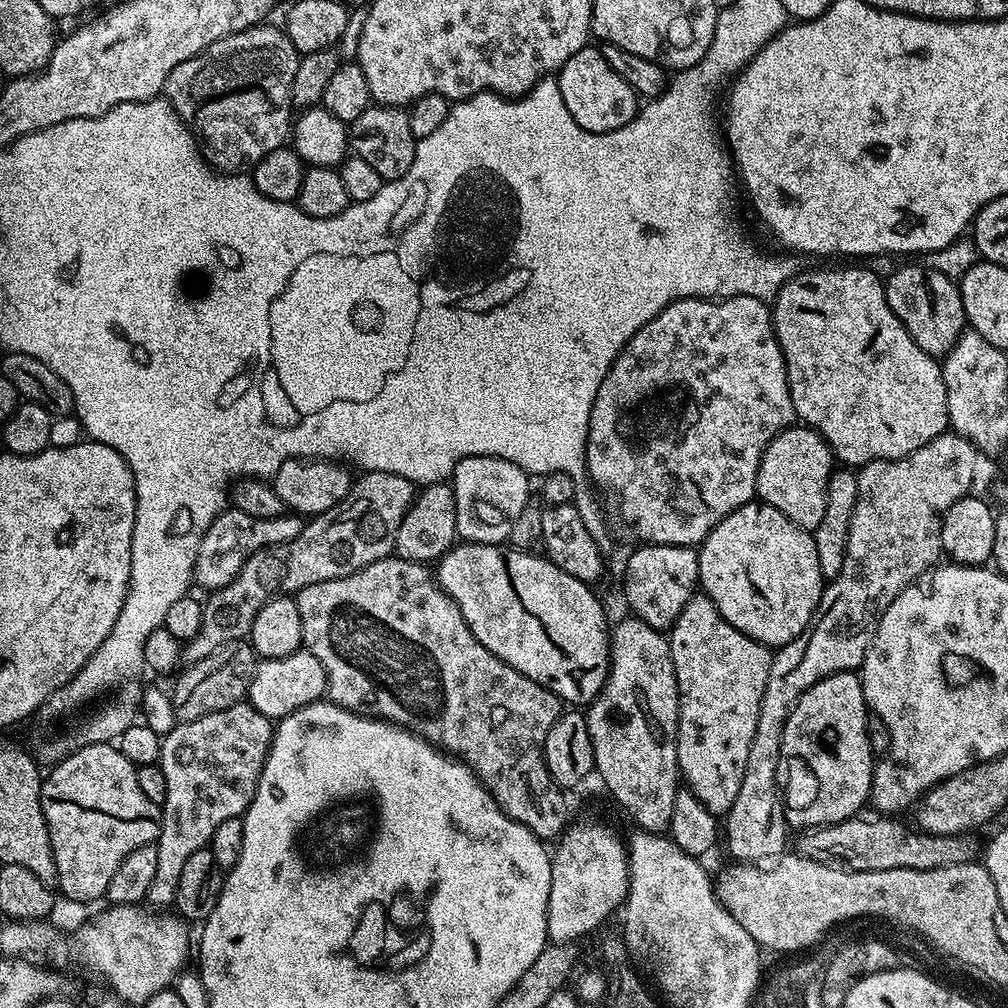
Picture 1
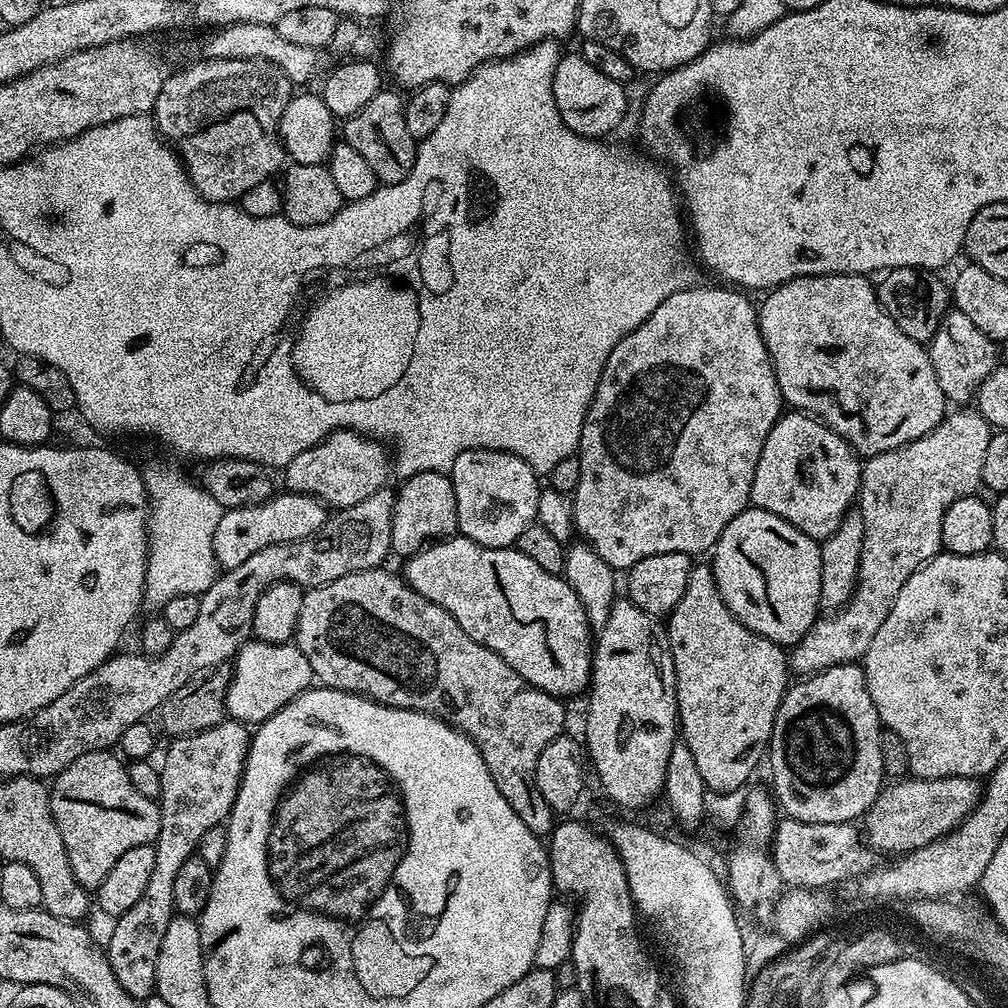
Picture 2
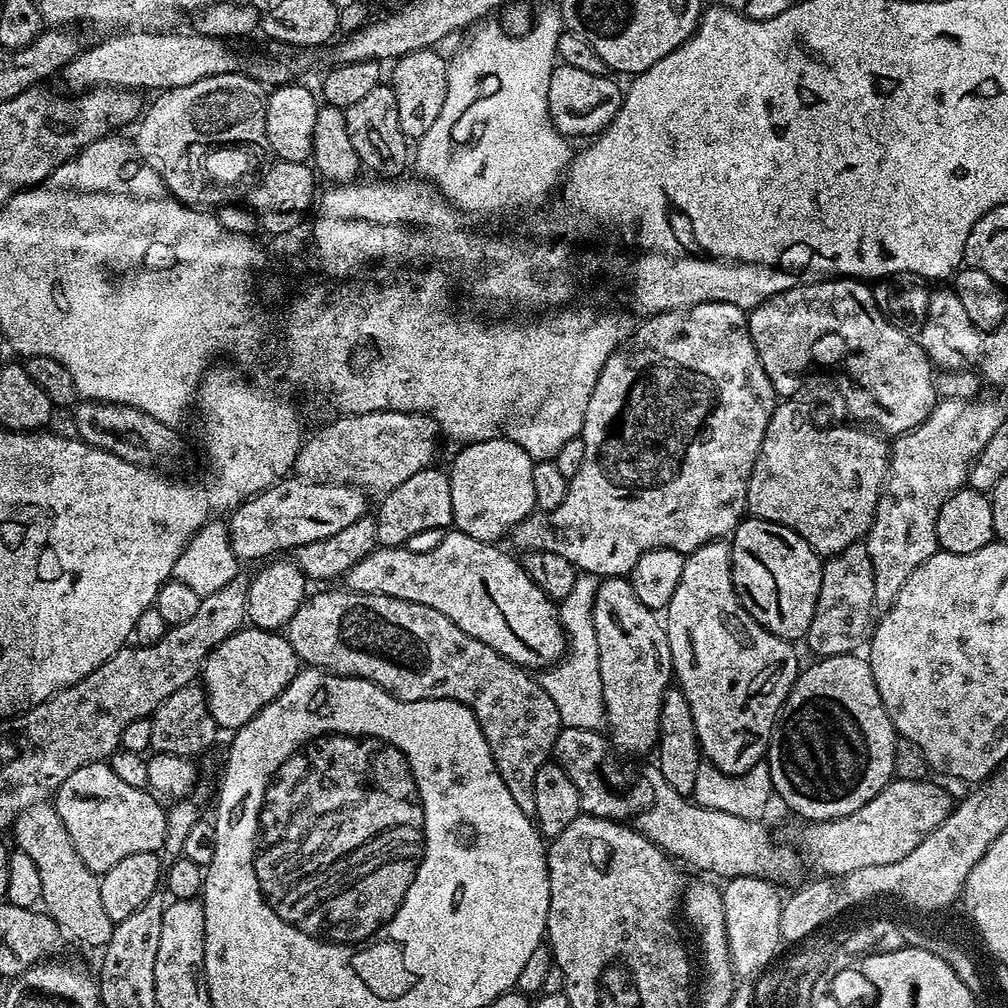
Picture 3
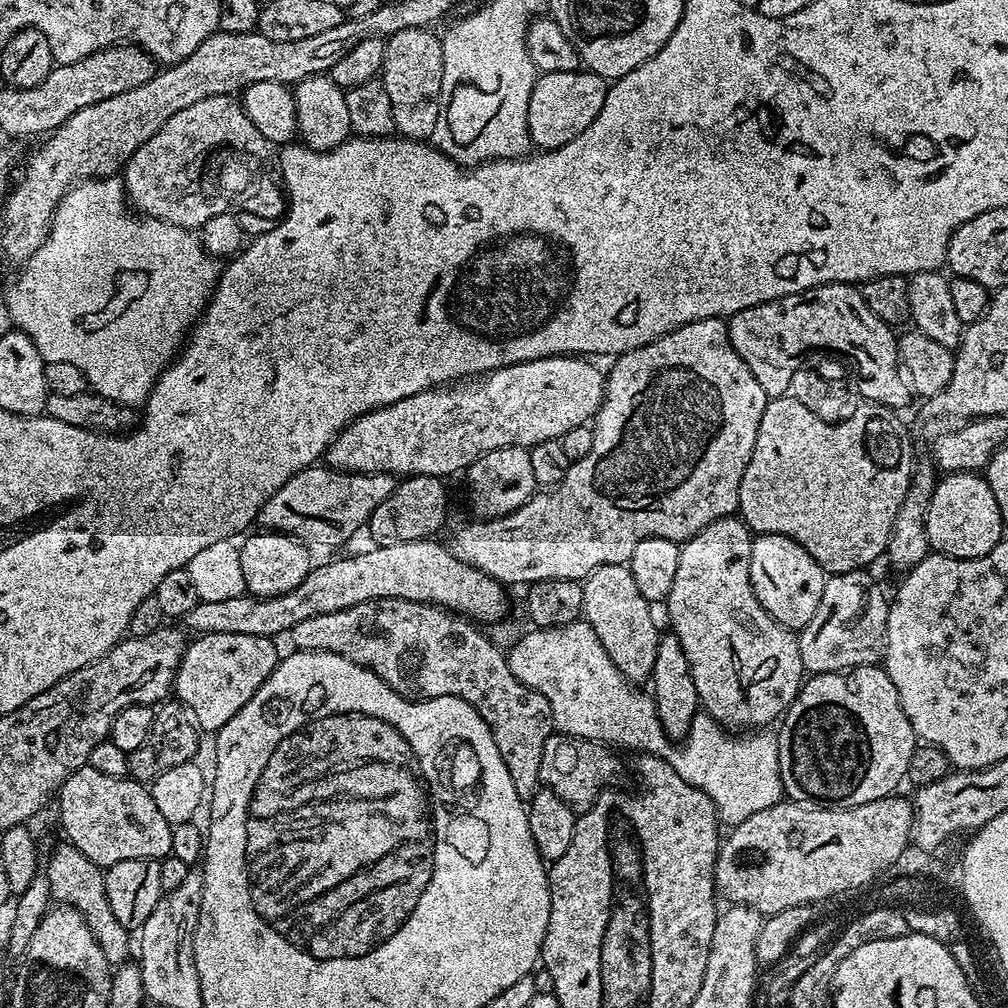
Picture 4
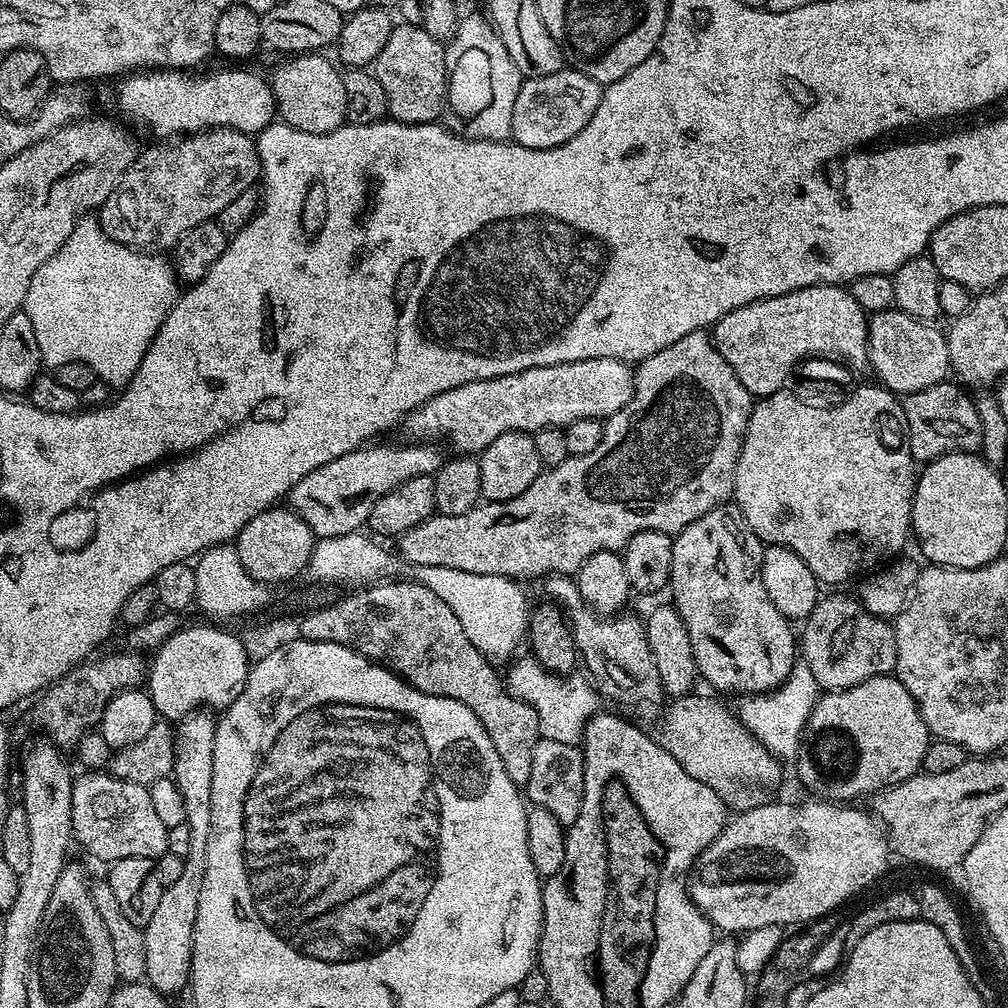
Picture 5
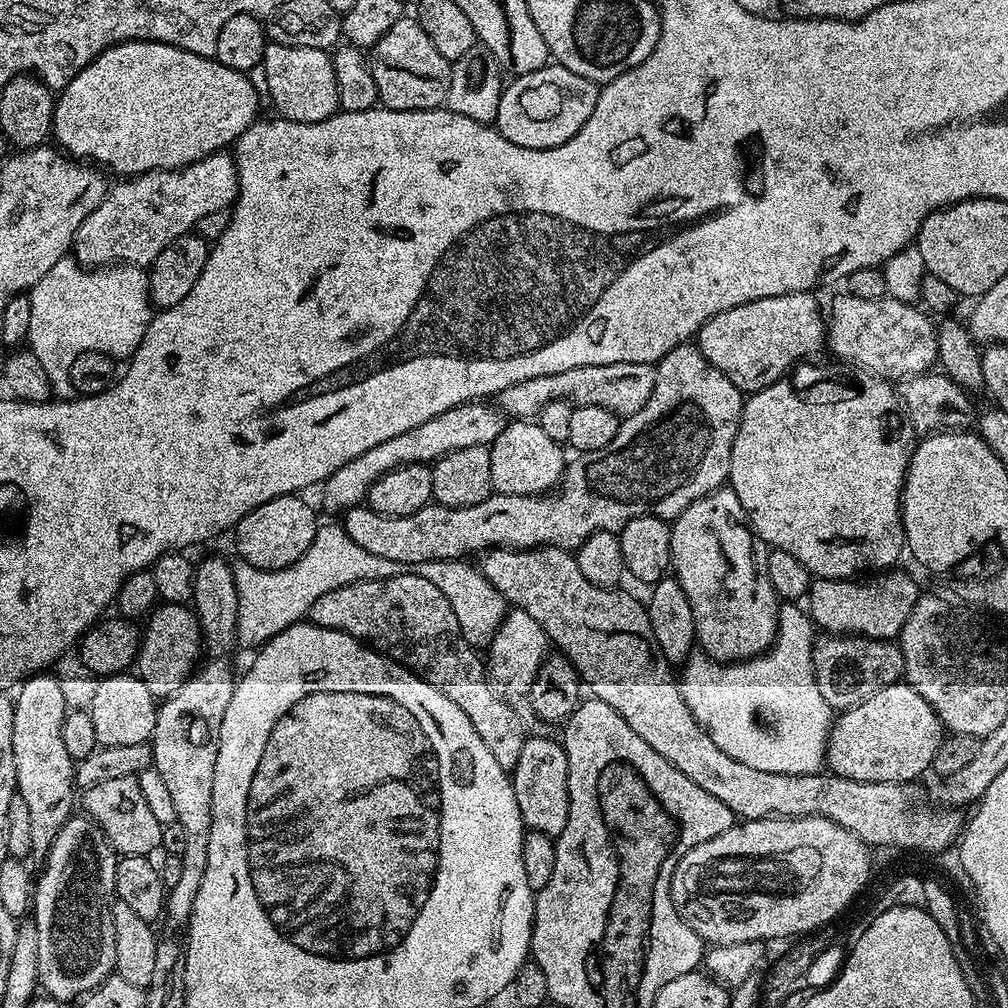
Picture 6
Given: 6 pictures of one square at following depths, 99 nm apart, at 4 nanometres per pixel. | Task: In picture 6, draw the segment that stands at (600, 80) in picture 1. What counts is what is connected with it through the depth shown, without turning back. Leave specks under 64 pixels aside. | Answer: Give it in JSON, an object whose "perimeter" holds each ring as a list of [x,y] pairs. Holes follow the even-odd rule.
{"perimeter":[[[545,66],[511,82],[509,88],[507,85],[501,91],[494,127],[523,148],[553,148],[565,144],[582,130],[590,114],[594,114],[597,85],[565,68]]]}

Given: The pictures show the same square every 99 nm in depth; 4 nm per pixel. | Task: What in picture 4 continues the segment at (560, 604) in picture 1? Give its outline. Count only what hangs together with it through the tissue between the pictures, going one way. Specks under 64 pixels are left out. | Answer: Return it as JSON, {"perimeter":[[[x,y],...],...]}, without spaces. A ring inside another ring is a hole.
{"perimeter":[[[429,538],[411,540],[405,544],[372,546],[369,552],[360,552],[357,556],[344,556],[329,564],[317,563],[310,574],[306,574],[306,578],[294,586],[294,590],[281,596],[261,598],[245,594],[238,598],[226,598],[226,602],[201,600],[194,610],[190,610],[190,614],[183,616],[182,624],[189,633],[201,636],[254,634],[276,638],[279,632],[291,633],[294,625],[306,622],[306,618],[334,614],[367,600],[386,599],[434,604],[481,625],[502,619],[508,612],[505,585],[474,565],[459,560],[451,547],[444,545],[443,548],[437,542],[437,539]]]}

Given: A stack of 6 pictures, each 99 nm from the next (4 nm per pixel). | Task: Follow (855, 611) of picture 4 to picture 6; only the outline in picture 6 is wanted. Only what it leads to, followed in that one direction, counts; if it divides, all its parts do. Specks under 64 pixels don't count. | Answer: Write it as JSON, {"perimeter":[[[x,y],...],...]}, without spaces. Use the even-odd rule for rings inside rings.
{"perimeter":[[[824,634],[812,645],[818,690],[837,713],[849,712],[891,684],[901,683],[904,655],[899,643],[851,634]]]}

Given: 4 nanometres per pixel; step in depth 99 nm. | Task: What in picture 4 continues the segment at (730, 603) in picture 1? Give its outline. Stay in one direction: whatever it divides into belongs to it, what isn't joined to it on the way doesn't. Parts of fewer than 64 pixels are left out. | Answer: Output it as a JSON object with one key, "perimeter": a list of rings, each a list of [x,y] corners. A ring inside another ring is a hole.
{"perimeter":[[[782,534],[757,535],[750,550],[748,574],[758,602],[783,628],[799,630],[814,618],[814,610],[822,602],[826,573],[798,542]]]}

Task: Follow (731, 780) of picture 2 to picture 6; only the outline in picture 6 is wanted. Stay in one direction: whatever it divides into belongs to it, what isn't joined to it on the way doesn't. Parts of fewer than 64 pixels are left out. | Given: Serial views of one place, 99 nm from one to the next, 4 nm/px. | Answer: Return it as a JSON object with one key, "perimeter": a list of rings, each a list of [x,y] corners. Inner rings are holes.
{"perimeter":[[[731,486],[717,488],[686,508],[670,524],[671,571],[674,579],[686,590],[690,608],[694,610],[696,639],[705,656],[717,662],[743,662],[749,658],[763,656],[776,643],[776,632],[780,629],[782,601],[770,582],[768,569],[769,547],[752,531],[752,523],[738,502]]]}

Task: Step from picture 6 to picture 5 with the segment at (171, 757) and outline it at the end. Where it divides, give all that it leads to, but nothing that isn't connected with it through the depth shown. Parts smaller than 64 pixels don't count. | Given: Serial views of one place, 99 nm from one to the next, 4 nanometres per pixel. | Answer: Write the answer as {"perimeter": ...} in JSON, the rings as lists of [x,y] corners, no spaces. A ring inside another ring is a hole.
{"perimeter":[[[197,710],[188,713],[175,725],[176,757],[172,767],[171,779],[176,780],[176,788],[180,791],[180,800],[184,803],[183,823],[190,826],[190,854],[183,856],[184,865],[182,875],[174,886],[164,890],[154,915],[144,930],[146,938],[146,970],[144,975],[147,983],[159,992],[171,994],[180,992],[189,987],[192,975],[192,939],[194,938],[194,922],[198,918],[198,894],[202,894],[202,878],[206,874],[206,850],[210,838],[210,786],[214,778],[214,734],[216,733],[216,720],[213,713],[208,710]]]}

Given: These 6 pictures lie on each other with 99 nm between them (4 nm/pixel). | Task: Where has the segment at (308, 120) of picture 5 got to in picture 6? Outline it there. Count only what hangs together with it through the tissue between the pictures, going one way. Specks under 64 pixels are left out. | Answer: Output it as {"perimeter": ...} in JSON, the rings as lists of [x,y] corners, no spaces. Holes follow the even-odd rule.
{"perimeter":[[[270,42],[265,45],[263,60],[271,105],[283,119],[309,124],[336,114],[339,109],[337,79],[331,55],[325,49]]]}

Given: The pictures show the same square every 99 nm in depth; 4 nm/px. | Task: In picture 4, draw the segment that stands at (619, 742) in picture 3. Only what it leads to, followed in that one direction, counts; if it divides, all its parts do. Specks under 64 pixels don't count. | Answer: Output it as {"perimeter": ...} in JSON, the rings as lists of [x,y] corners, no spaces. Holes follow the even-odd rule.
{"perimeter":[[[627,564],[598,566],[582,582],[584,586],[583,619],[593,627],[594,633],[609,655],[625,681],[647,681],[654,670],[654,657],[658,655],[658,642],[662,635],[656,629],[656,620],[652,617],[650,602],[642,598],[638,586],[634,583],[634,574],[630,574]]]}

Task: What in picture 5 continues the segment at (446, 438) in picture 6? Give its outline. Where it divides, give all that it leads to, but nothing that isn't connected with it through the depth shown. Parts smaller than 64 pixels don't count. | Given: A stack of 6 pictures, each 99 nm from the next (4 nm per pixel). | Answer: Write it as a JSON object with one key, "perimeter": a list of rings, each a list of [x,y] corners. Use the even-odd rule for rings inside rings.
{"perimeter":[[[384,442],[356,448],[318,470],[310,470],[288,493],[287,507],[297,512],[318,538],[361,531],[367,525],[370,510],[374,510],[374,502],[382,494],[390,494],[390,490],[402,486],[402,482],[410,482],[410,478],[435,477],[446,459],[445,449],[432,442],[380,443]]]}

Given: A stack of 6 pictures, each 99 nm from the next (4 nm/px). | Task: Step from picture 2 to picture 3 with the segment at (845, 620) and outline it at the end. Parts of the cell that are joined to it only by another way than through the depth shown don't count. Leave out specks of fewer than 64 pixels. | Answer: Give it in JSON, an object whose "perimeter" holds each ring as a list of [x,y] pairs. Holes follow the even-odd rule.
{"perimeter":[[[977,398],[974,400],[941,399],[936,408],[914,430],[903,432],[895,437],[890,448],[888,462],[888,479],[884,482],[884,490],[880,493],[880,501],[872,519],[872,527],[868,529],[866,543],[870,562],[874,566],[874,598],[876,608],[887,610],[898,598],[898,590],[906,586],[906,578],[926,562],[938,550],[936,542],[936,523],[942,506],[955,492],[960,491],[968,482],[968,471],[982,454],[986,442],[994,438],[994,430],[1002,426],[1006,412],[1000,404],[992,400]]]}

